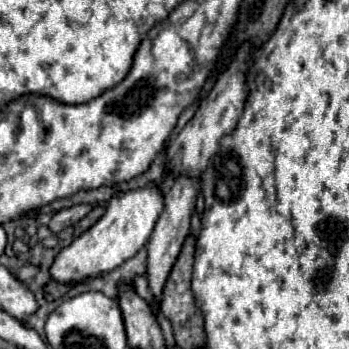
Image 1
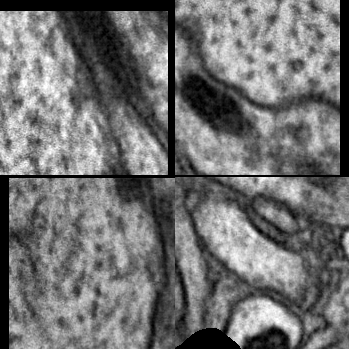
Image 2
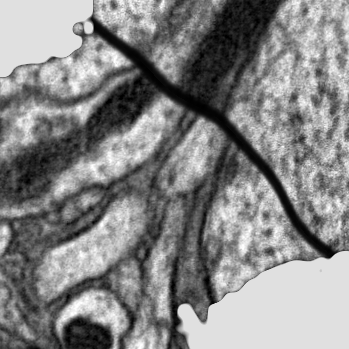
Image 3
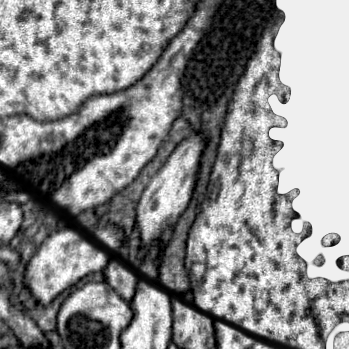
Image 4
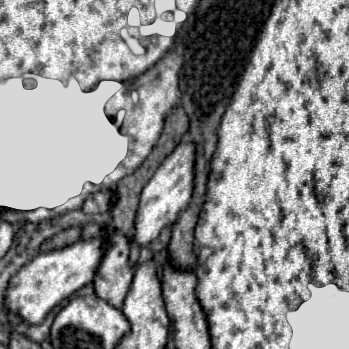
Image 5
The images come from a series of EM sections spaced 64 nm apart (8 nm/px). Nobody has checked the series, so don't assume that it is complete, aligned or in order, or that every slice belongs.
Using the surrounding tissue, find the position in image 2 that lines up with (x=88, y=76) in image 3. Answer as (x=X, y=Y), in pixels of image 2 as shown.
(x=260, y=87)

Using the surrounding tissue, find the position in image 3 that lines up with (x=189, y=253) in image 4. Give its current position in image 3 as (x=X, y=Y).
(x=205, y=228)

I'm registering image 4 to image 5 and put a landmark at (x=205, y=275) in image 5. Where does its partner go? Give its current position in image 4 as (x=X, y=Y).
(x=199, y=287)

